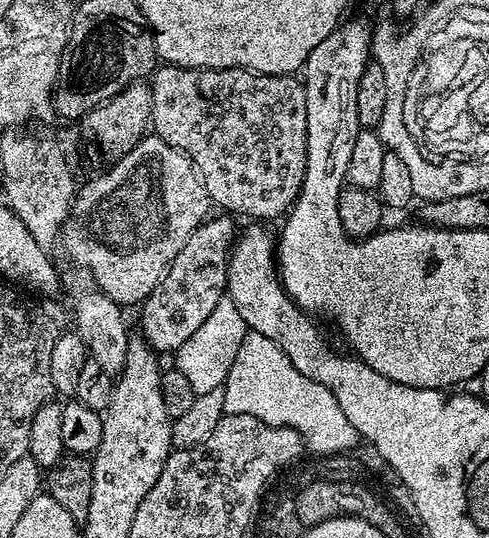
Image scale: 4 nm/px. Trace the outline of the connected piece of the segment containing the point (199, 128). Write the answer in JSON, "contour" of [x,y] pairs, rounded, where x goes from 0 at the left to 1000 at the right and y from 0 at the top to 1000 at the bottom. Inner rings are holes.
{"contour":[[[350,121],[321,123],[307,147],[311,164],[311,227],[309,242],[331,262],[339,262],[350,273],[362,273],[374,288],[387,288],[401,316],[409,322],[409,333],[417,338],[417,349],[427,372],[450,385],[460,385],[476,401],[509,400],[515,411],[548,411],[540,407],[564,407],[587,401],[613,364],[618,336],[626,329],[626,173],[622,156],[605,139],[528,139],[503,125],[464,125],[462,128],[429,128],[427,125],[354,125]]]}

